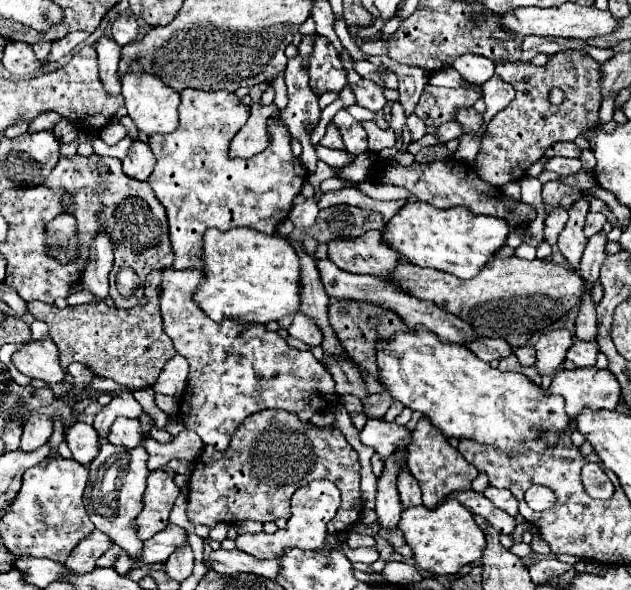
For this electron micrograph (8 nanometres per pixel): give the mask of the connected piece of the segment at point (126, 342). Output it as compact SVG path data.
M150 274L144 282L144 292L148 302L130 310L110 308L104 302L68 306L64 310L54 304L28 302L28 310L36 320L44 320L50 328L50 338L56 342L60 352L62 368L68 368L72 362L86 364L96 376L112 378L122 386L132 388L150 388L156 384L166 362L176 354L170 336L162 328L162 314L158 310L160 280L154 280Z

